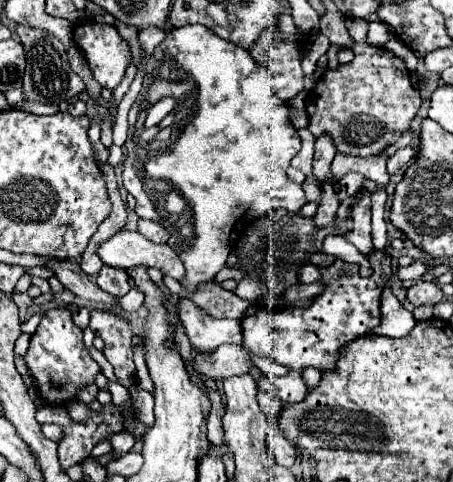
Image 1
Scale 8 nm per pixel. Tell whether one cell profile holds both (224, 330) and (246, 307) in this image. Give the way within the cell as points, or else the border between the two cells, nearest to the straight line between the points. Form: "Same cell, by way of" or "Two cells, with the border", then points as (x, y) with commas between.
Two cells, with the border (186, 296), (195, 305), (203, 309), (205, 313), (211, 315), (211, 317), (240, 320)

